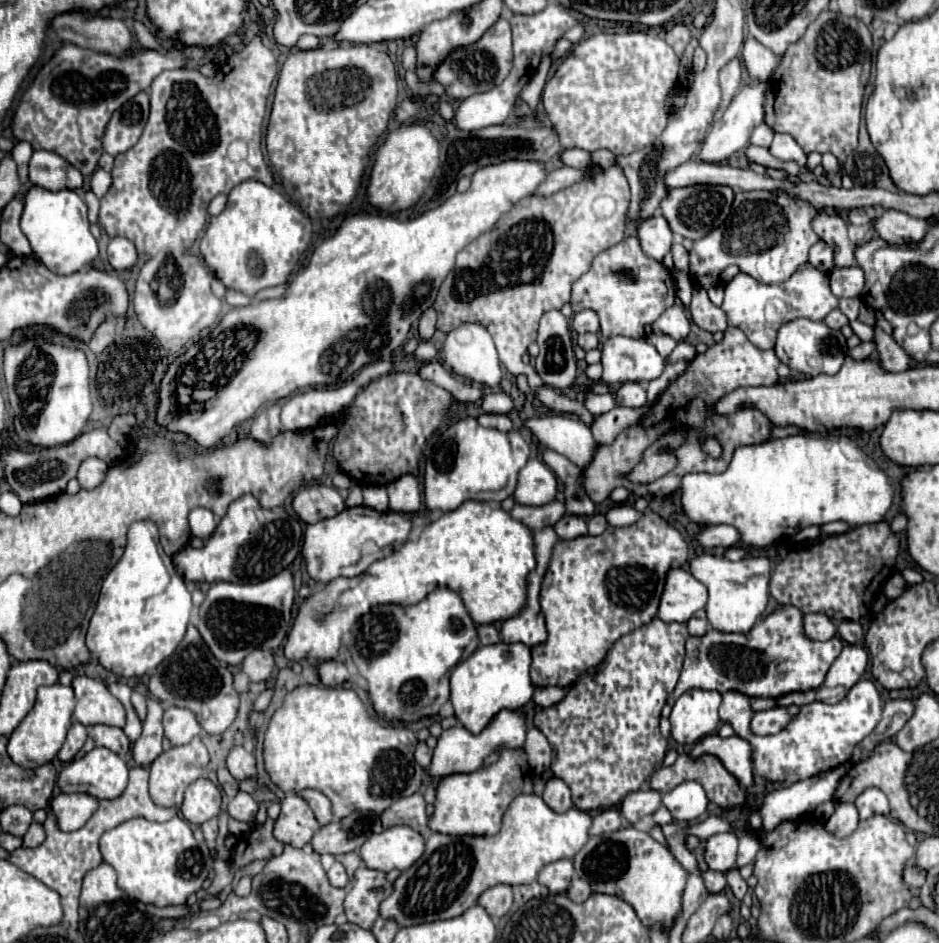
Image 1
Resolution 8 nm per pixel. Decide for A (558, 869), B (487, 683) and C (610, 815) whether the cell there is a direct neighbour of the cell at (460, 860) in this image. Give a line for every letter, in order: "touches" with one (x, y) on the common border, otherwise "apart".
A: touches (550, 863)
B: apart
C: touches (591, 825)

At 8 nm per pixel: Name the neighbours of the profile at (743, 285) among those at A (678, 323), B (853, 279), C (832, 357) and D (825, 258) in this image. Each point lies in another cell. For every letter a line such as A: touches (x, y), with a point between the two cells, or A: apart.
A: apart
B: touches (830, 287)
C: touches (791, 321)
D: touches (817, 267)

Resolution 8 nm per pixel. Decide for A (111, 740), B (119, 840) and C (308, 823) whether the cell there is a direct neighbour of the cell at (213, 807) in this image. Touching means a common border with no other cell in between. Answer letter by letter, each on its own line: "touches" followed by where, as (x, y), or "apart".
A: apart
B: touches (186, 820)
C: apart

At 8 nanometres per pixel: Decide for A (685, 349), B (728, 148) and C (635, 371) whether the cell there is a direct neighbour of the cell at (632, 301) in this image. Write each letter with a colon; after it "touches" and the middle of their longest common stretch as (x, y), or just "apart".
A: apart
B: apart
C: touches (626, 335)

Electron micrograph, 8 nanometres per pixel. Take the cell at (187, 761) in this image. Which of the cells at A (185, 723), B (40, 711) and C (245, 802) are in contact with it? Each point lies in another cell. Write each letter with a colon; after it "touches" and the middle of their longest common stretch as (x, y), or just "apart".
A: touches (184, 743)
B: apart
C: apart

